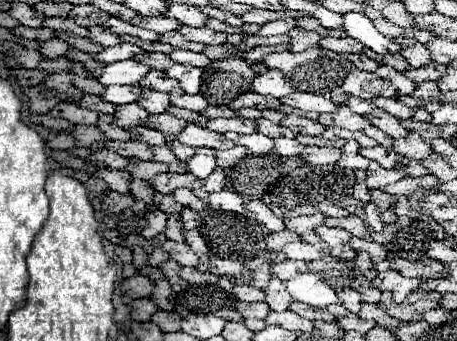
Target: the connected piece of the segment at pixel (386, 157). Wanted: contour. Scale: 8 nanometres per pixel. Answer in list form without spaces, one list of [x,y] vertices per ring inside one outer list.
[[[376,145],[376,147],[372,147],[372,149],[360,149],[360,153],[362,153],[366,159],[376,161],[376,163],[378,163],[380,167],[384,167],[384,169],[394,167],[394,165],[398,163],[398,159],[400,159],[394,151],[386,149],[386,147],[380,147],[380,145]]]

